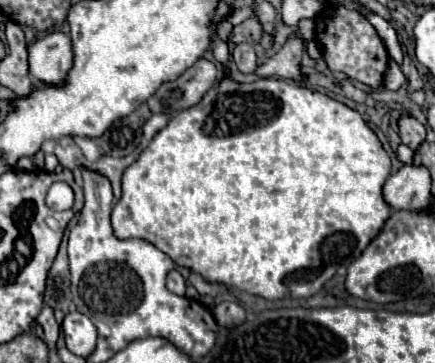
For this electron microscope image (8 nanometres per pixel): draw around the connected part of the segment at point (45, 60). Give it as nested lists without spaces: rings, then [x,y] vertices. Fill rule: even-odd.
[[[54,31],[42,39],[38,39],[28,49],[28,65],[30,75],[36,81],[42,83],[66,83],[66,75],[70,73],[70,67],[74,63],[74,53],[68,41],[68,35],[62,31]]]

